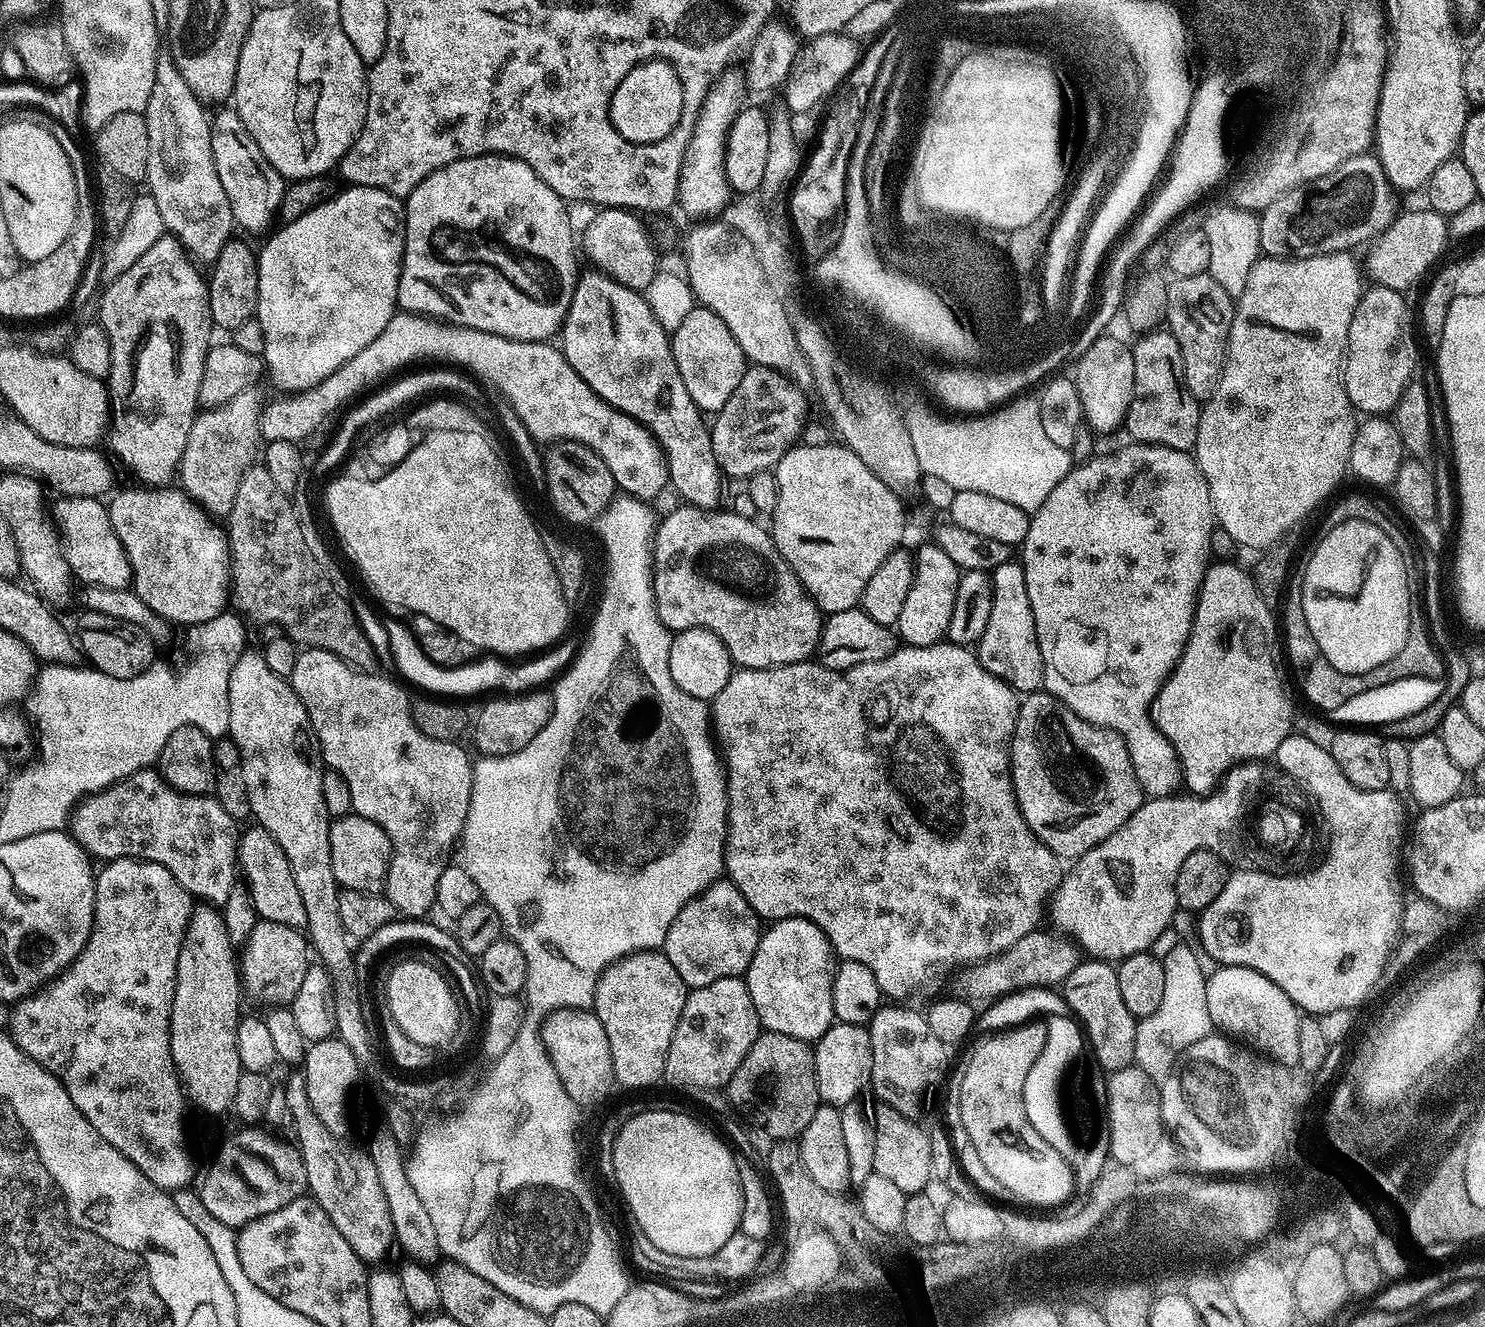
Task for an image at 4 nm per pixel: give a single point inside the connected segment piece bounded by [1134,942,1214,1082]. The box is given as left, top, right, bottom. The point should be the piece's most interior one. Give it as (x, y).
(1181, 1019)

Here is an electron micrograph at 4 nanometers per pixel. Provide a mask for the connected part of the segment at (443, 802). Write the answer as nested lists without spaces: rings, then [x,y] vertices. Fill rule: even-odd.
[[[304,648],[297,655],[294,662],[294,670],[290,677],[290,683],[298,698],[301,699],[302,705],[309,714],[309,720],[313,725],[313,732],[316,735],[317,742],[320,746],[320,754],[323,757],[323,763],[329,769],[338,774],[342,774],[346,786],[350,786],[350,802],[352,803],[352,812],[355,815],[366,818],[370,822],[374,822],[378,826],[382,826],[382,830],[386,830],[386,834],[392,843],[392,862],[388,871],[388,881],[384,884],[384,892],[388,901],[396,908],[397,913],[404,918],[424,918],[427,917],[428,911],[433,911],[436,902],[436,891],[438,890],[438,878],[442,878],[442,870],[448,867],[453,859],[452,847],[457,847],[458,841],[461,839],[464,823],[466,822],[466,814],[470,810],[470,794],[472,793],[472,765],[473,757],[468,757],[468,752],[456,742],[438,741],[437,739],[428,738],[415,725],[414,714],[412,713],[414,700],[408,697],[409,689],[403,683],[395,684],[392,680],[387,680],[381,674],[373,674],[370,672],[357,672],[355,668],[351,668],[346,662],[342,662],[334,654],[330,654],[326,650],[318,650],[317,648]]]

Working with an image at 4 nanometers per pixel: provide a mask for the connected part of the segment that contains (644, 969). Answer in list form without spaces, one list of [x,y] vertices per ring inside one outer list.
[[[660,950],[633,953],[612,964],[600,975],[596,984],[594,1011],[610,1042],[610,1058],[616,1075],[615,1083],[619,1087],[621,1084],[624,1088],[648,1088],[663,1081],[670,1038],[674,1038],[674,1030],[678,1026],[678,1018],[682,1018],[682,1006],[686,1006],[689,991],[678,970],[670,966],[670,958],[666,958]]]

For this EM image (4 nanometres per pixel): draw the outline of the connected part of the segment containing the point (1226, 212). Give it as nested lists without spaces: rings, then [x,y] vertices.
[[[1232,202],[1216,204],[1205,214],[1202,227],[1207,240],[1210,242],[1210,266],[1207,275],[1212,276],[1214,282],[1218,282],[1218,286],[1222,286],[1222,290],[1226,290],[1226,294],[1238,298],[1246,290],[1246,282],[1250,278],[1252,267],[1262,256],[1260,251],[1260,222],[1257,215],[1245,211],[1244,208],[1237,208]]]

